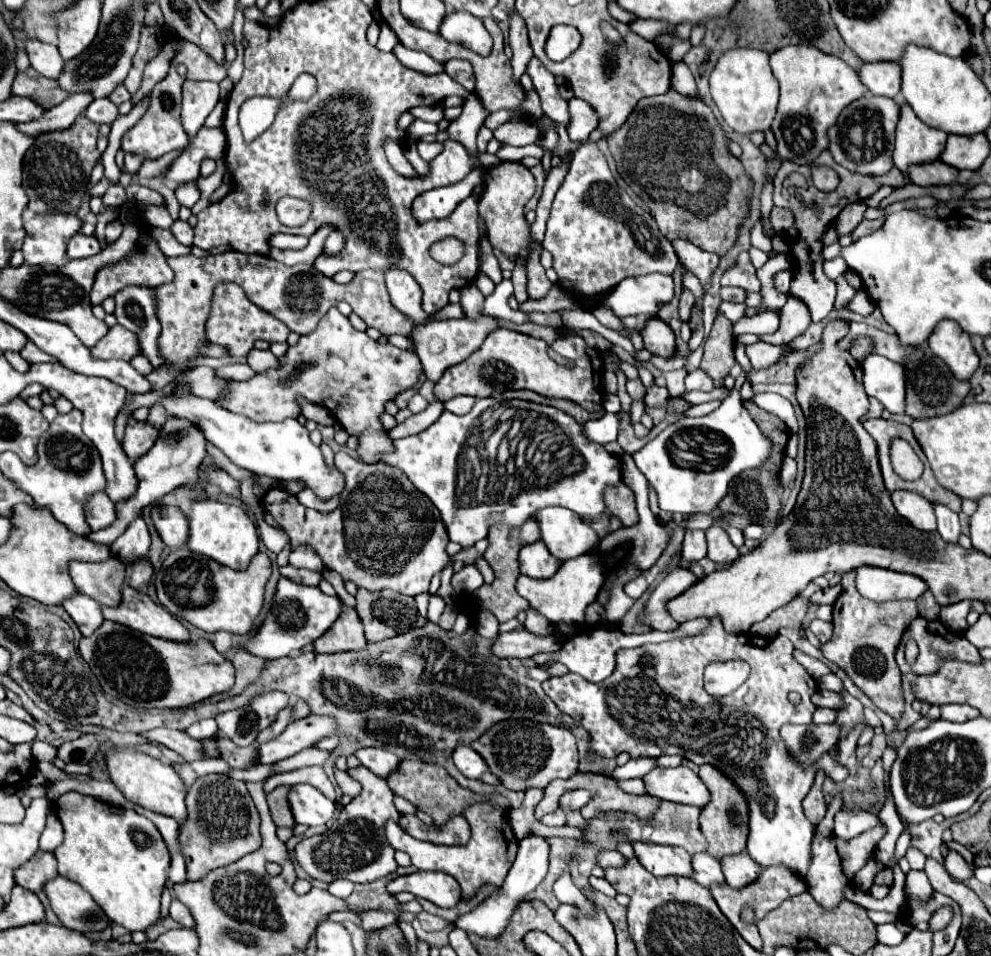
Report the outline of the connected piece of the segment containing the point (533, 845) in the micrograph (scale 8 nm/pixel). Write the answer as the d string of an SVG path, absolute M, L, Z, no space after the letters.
M527 837L519 843L519 853L517 853L517 859L503 883L503 887L499 889L497 895L489 897L487 901L483 901L475 911L467 913L467 915L461 915L457 921L455 921L455 927L467 931L467 933L477 933L481 937L497 937L505 931L507 923L509 923L509 917L513 913L513 909L517 907L517 903L523 901L523 897L527 893L531 893L545 877L547 873L547 867L549 867L549 843L545 837Z

